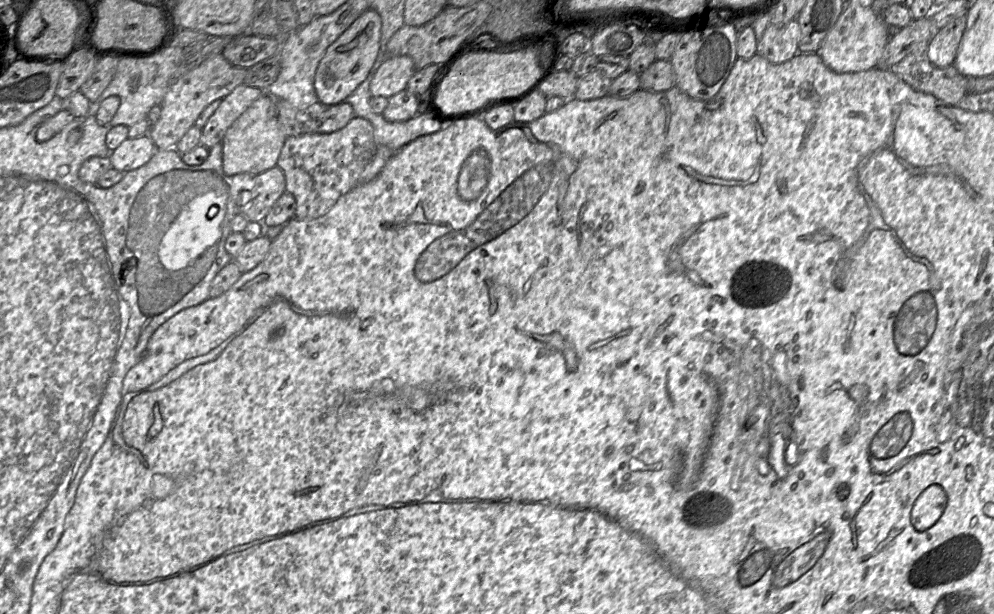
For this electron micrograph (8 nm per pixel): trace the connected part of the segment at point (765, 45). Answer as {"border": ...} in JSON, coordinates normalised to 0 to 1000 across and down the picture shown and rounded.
{"border":[[[801,31],[789,44],[774,41],[762,70],[762,88],[778,104],[786,104],[803,86],[805,44]]]}

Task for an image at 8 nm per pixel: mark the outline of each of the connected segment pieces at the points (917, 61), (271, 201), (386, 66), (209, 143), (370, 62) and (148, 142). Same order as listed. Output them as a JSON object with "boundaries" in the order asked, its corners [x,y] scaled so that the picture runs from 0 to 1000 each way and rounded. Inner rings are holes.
{"boundaries":[[[[926,68],[922,80],[894,112],[919,145],[936,153],[955,171],[963,171],[974,153],[973,135],[975,127],[966,121],[959,106],[951,111],[940,107],[933,91],[934,72],[935,68]]],[[[279,270],[256,288],[254,311],[241,314],[240,350],[249,362],[263,362],[271,347],[281,321],[288,313],[288,295],[285,279]]],[[[390,91],[374,129],[373,155],[392,160],[408,147],[419,116],[416,98],[412,91]]],[[[246,138],[238,140],[231,153],[223,161],[218,179],[202,210],[201,236],[209,243],[222,235],[231,205],[266,148]]],[[[369,16],[329,78],[316,129],[321,166],[341,169],[369,127],[382,85],[383,46],[382,24],[377,16]]],[[[149,220],[128,225],[110,251],[113,274],[130,280],[147,267],[158,241]]]]}

